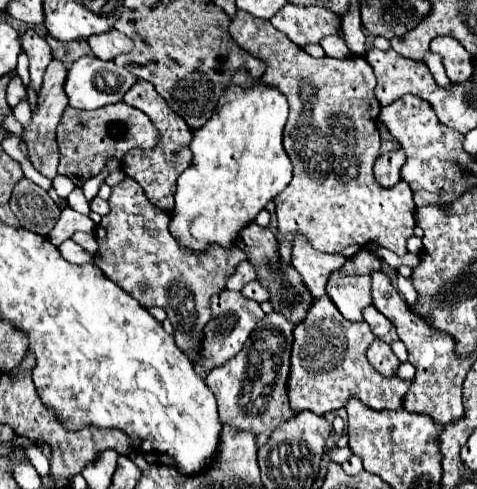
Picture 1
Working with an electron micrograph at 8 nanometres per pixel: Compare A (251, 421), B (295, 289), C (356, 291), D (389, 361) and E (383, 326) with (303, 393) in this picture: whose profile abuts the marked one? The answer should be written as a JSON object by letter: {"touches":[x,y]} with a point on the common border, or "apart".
{"A":{"touches":[288,373]},"B":{"touches":[305,314]},"C":{"touches":[339,310]},"D":{"touches":[372,365]},"E":{"touches":[369,328]}}

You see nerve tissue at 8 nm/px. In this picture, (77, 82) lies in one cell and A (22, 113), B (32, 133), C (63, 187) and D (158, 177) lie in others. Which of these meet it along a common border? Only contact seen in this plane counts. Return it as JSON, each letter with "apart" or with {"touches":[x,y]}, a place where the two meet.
{"A":"apart","B":{"touches":[63,86]},"C":"apart","D":{"touches":[128,89]}}

